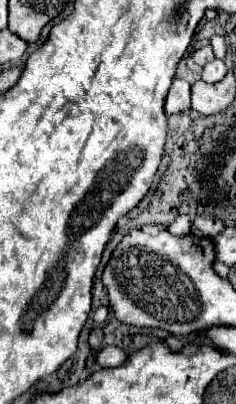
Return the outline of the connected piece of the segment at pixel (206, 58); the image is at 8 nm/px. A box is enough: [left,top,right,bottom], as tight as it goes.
[193,45,215,65]

